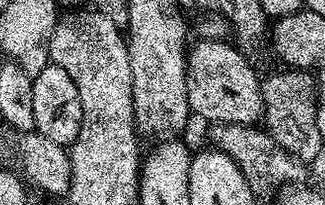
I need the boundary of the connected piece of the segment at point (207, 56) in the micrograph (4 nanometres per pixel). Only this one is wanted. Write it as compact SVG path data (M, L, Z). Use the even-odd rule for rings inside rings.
M201 39L190 46L185 64L189 109L194 116L202 115L214 123L256 124L263 115L261 102L262 76L252 67L250 60L232 42Z

